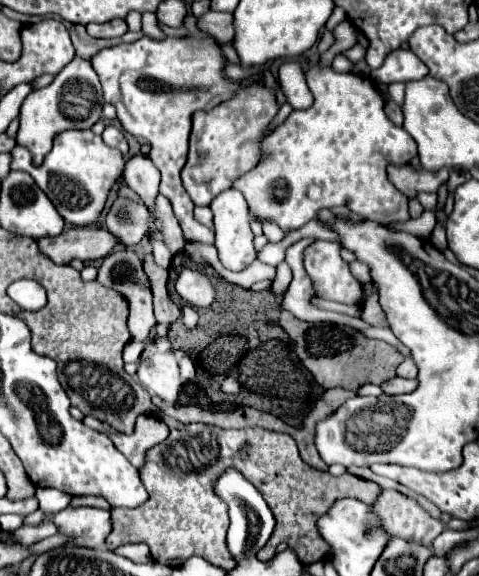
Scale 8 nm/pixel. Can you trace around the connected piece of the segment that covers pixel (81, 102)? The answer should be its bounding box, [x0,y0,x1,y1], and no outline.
[17,56,103,162]

